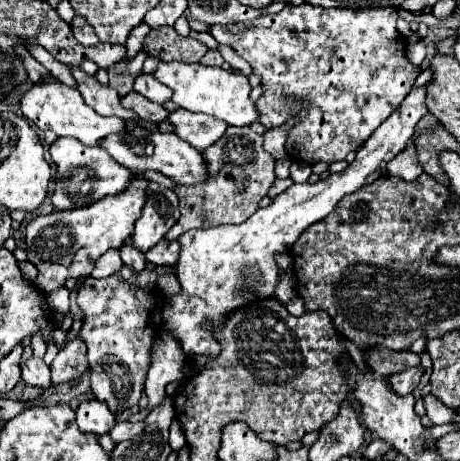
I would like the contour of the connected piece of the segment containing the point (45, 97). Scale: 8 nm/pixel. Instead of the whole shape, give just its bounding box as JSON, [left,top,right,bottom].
[19,76,125,146]

